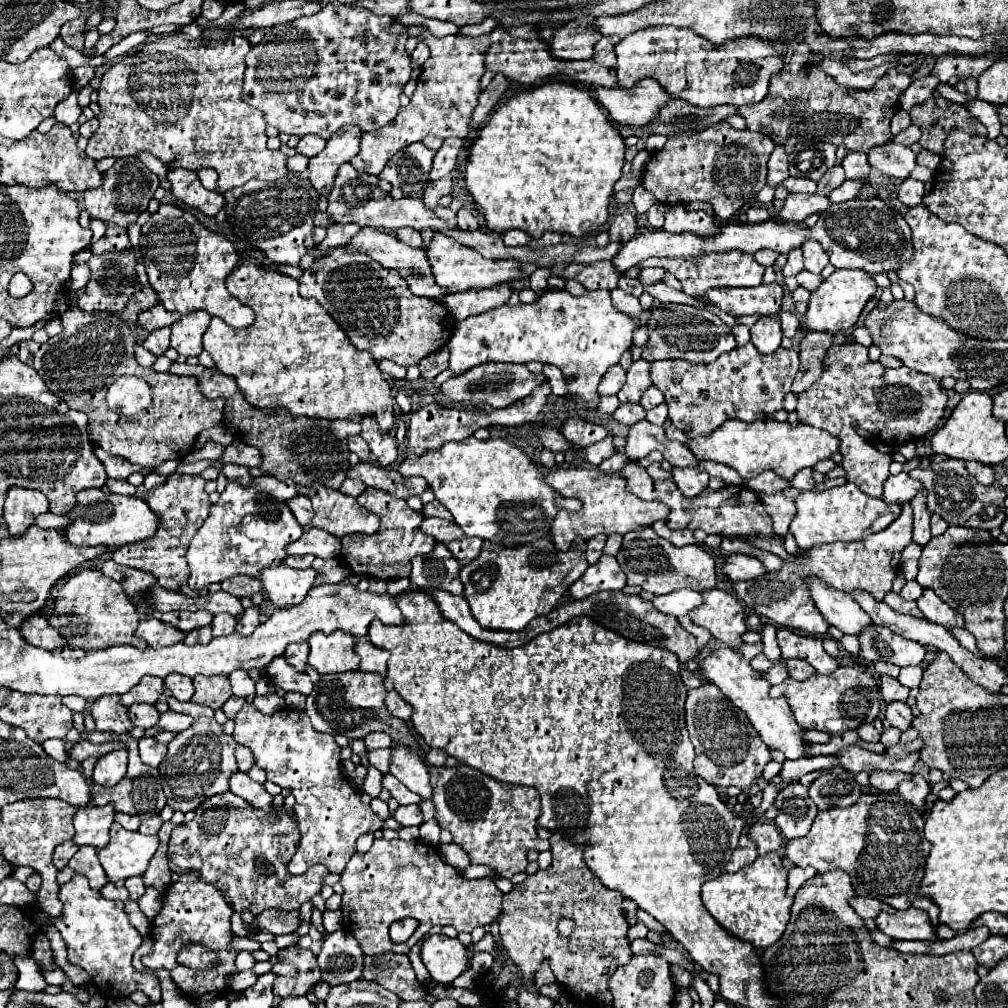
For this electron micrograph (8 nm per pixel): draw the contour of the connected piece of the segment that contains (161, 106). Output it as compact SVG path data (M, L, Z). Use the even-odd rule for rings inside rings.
M168 35L146 43L144 49L134 55L124 55L114 65L110 65L100 81L100 127L90 137L86 155L100 161L104 157L128 157L148 151L170 169L184 167L190 171L200 171L210 167L220 175L216 193L226 193L250 179L276 181L284 177L288 173L288 157L266 147L268 135L264 113L242 101L242 79L246 69L244 57L248 51L250 43L244 37L196 43L192 39L182 39L180 35Z

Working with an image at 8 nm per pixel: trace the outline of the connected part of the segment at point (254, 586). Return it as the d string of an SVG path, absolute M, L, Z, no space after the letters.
M236 575L236 577L222 581L222 591L228 591L240 599L252 597L254 593L260 593L260 589L262 589L260 581L254 577L246 577L246 575Z

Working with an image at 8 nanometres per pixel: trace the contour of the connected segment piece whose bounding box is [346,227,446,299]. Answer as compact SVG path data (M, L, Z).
M362 227L352 239L350 243L346 245L348 251L360 251L360 253L366 253L370 255L374 261L378 261L382 267L386 269L396 269L408 283L410 291L414 295L420 295L420 297L430 297L430 299L442 299L446 293L444 289L440 289L434 281L434 275L432 275L432 267L428 263L428 257L426 257L426 251L424 249L414 249L406 243L402 243L396 235L390 235L390 233L384 233L384 231L378 231L374 227Z

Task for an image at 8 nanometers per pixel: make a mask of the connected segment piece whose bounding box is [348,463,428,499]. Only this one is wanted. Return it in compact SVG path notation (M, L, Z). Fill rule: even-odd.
M358 463L348 469L348 477L362 481L372 489L388 491L398 499L408 499L412 495L422 495L428 489L428 483L420 477L404 479L396 469L380 469L370 463Z

